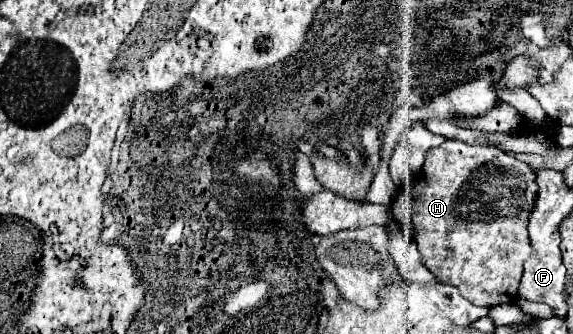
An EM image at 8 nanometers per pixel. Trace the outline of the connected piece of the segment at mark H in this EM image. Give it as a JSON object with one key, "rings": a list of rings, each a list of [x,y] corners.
{"rings":[[[449,139],[439,147],[433,147],[425,155],[421,179],[409,193],[399,193],[391,203],[391,215],[407,233],[411,231],[423,265],[437,277],[437,281],[455,285],[463,297],[479,307],[495,307],[513,303],[517,299],[519,277],[523,261],[529,257],[527,223],[529,213],[535,207],[537,183],[535,171],[523,161],[515,161],[497,147],[469,145],[457,139]]]}

